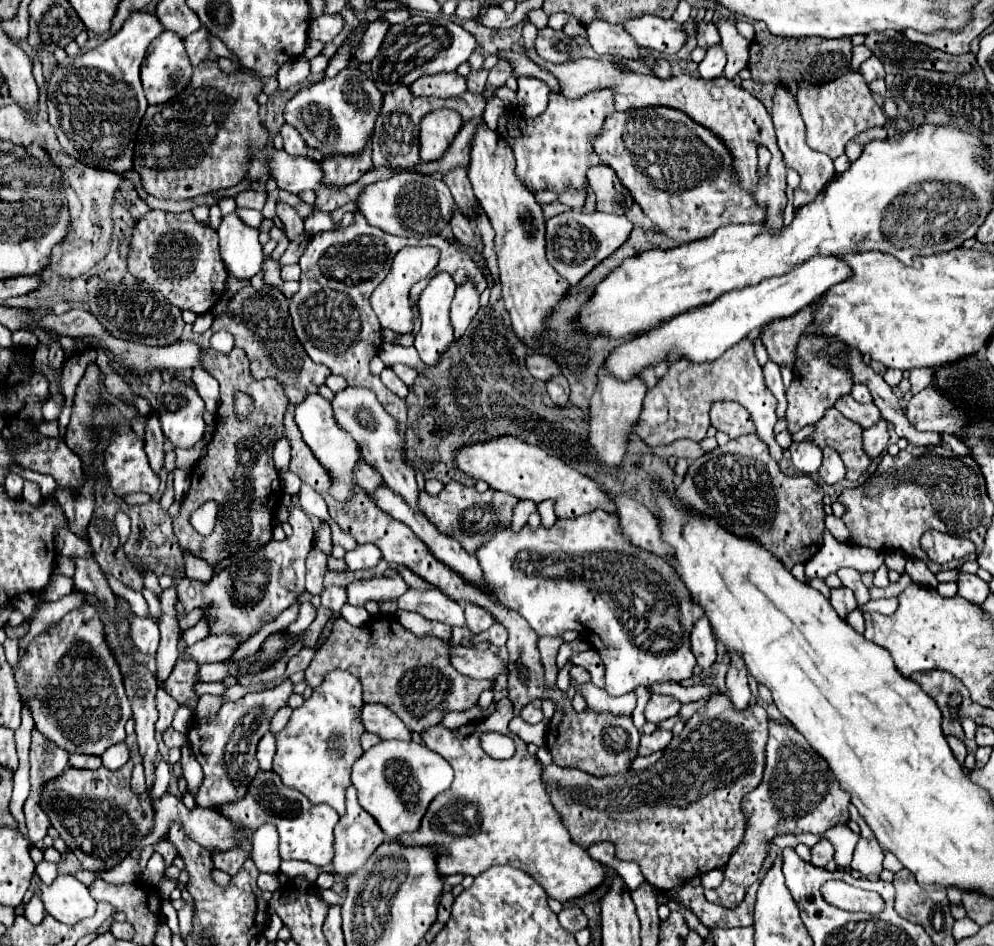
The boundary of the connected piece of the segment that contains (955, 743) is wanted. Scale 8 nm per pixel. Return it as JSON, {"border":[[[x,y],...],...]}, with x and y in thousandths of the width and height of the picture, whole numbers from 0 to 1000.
{"border":[[[953,778],[953,784],[955,784],[955,789],[957,789],[957,793],[959,793],[961,801],[963,801],[963,803],[969,808],[969,801],[971,801],[971,797],[973,797],[971,786],[969,786],[967,782],[963,782],[961,778]]]}

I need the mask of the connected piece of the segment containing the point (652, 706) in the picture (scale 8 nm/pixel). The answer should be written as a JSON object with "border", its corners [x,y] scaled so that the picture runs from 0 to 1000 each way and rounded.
{"border":[[[659,734],[659,736],[653,738],[653,742],[651,742],[647,755],[649,755],[649,761],[651,761],[651,763],[665,765],[667,761],[681,757],[681,755],[683,755],[683,748],[685,748],[685,742],[681,742],[679,738]]]}

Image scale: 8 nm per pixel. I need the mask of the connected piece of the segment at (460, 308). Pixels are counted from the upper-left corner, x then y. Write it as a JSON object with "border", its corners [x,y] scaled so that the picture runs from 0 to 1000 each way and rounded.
{"border":[[[474,298],[460,302],[458,315],[454,319],[454,347],[456,347],[458,359],[462,359],[468,353],[470,345],[480,332],[480,321],[482,321],[482,311]]]}

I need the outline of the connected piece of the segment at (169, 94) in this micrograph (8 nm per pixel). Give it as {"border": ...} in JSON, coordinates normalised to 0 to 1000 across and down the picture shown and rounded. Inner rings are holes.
{"border":[[[164,34],[160,36],[148,53],[148,59],[142,68],[142,87],[144,87],[144,95],[148,101],[150,110],[164,110],[170,104],[174,104],[178,97],[182,97],[192,82],[194,70],[190,68],[184,42],[180,38],[176,38],[174,34]]]}

